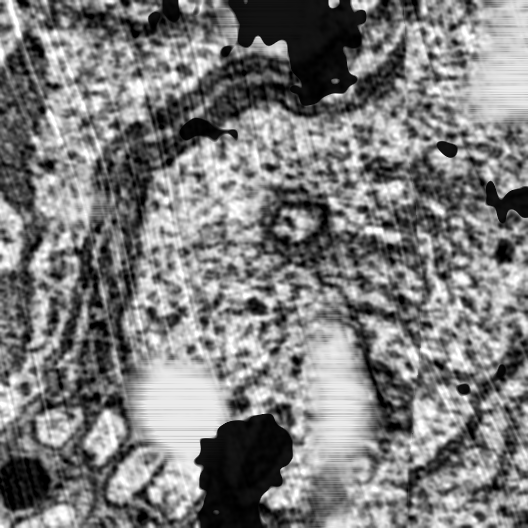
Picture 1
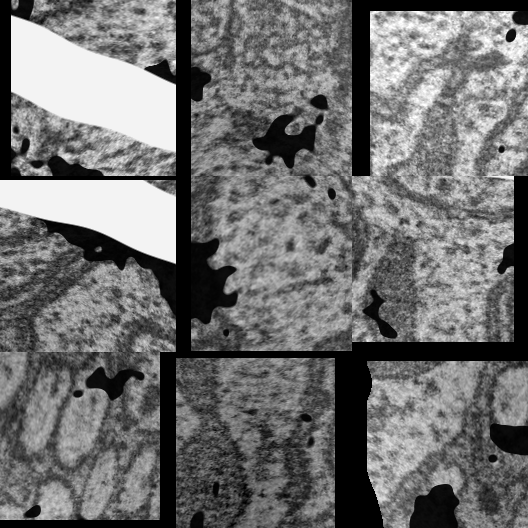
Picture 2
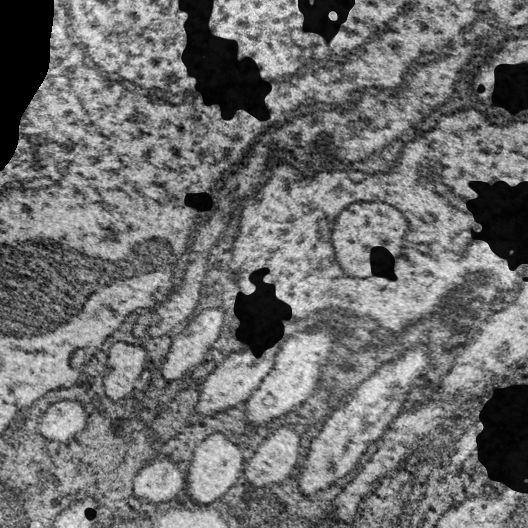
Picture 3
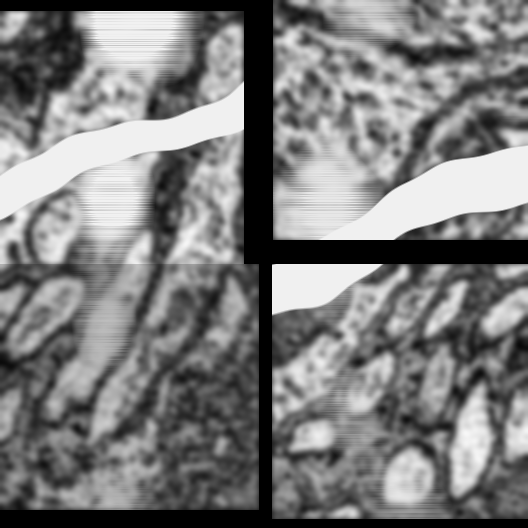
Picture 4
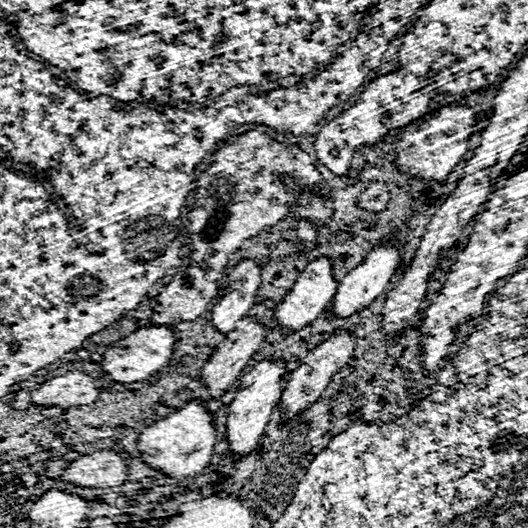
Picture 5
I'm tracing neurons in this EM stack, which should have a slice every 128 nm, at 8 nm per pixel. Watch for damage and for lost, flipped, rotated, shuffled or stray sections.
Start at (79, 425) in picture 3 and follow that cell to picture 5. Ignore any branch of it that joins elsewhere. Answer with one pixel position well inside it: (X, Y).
(75, 389)

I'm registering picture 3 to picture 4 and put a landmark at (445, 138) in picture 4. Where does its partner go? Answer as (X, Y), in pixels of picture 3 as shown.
(237, 203)

